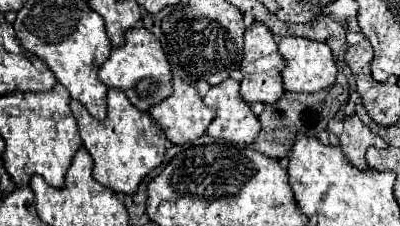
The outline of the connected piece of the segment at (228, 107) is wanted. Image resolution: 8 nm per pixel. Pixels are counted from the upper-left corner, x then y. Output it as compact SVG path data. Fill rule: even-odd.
M229 77L223 83L213 85L203 101L207 107L213 107L217 111L215 119L207 127L207 133L211 137L239 145L247 145L257 139L261 123L253 115L249 103L241 99L239 81Z

